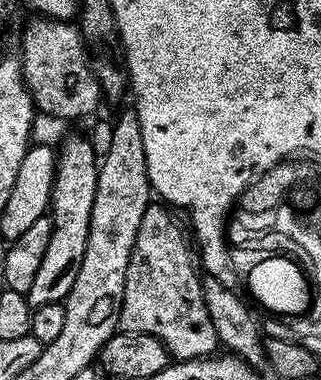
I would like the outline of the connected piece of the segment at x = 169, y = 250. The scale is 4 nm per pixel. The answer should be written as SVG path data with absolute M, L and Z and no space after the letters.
M149 203L138 225L130 263L126 267L119 328L126 333L154 335L167 346L177 362L213 356L220 340L214 329L214 319L210 319L210 311L206 309L197 254L190 241L188 246L184 229L176 222L177 214L167 204L156 204Z

